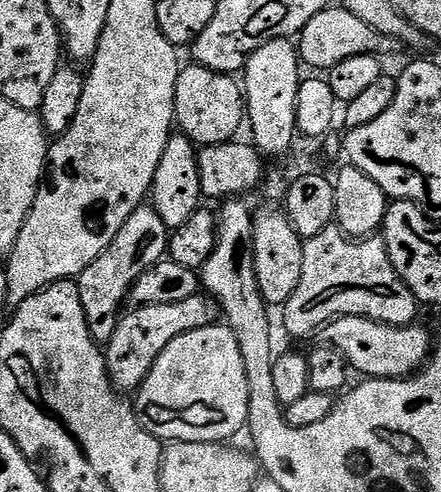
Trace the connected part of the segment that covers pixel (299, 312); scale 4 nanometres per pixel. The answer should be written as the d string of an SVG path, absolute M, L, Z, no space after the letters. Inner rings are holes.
M338 226L321 230L303 242L301 282L282 305L283 324L291 336L311 336L338 316L364 316L382 324L410 324L421 311L401 274L393 270L382 235L366 238L346 236Z

